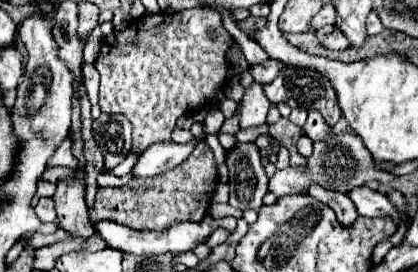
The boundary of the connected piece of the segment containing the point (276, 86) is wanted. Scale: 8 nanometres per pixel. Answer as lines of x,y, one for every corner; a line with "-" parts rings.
283,69
275,81
263,85
265,97
271,103
287,103
289,107
317,109
325,117
327,123
335,125
341,117
335,91
327,77
317,71
307,69

